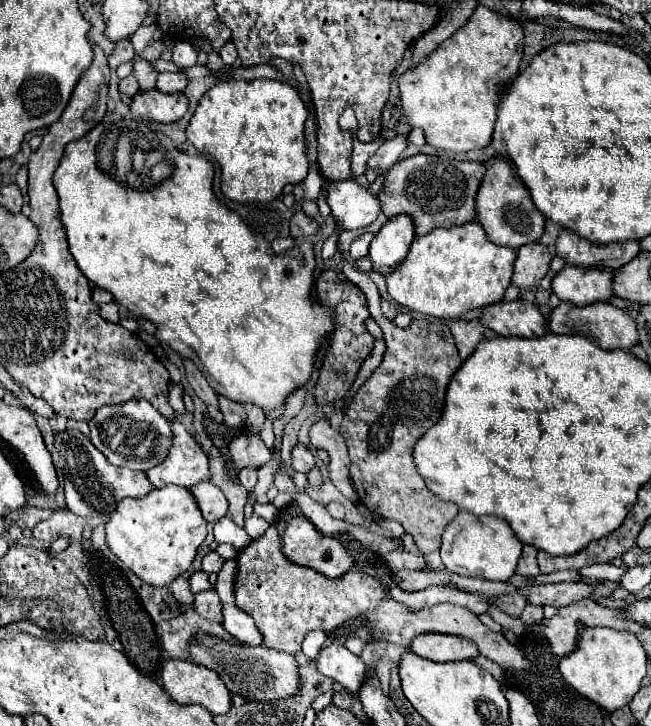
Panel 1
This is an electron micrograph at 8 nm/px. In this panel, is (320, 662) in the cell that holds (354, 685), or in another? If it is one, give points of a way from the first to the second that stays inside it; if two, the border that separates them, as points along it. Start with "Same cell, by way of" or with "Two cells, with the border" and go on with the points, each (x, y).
Same cell, by way of (346, 665)

